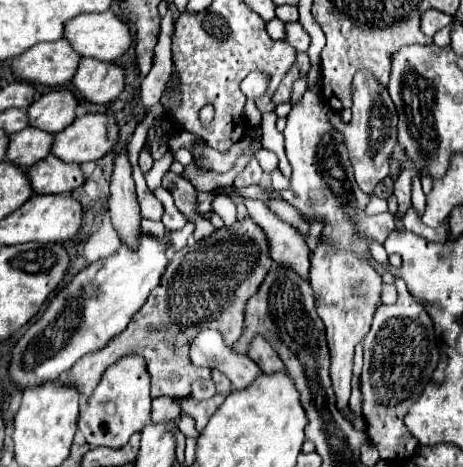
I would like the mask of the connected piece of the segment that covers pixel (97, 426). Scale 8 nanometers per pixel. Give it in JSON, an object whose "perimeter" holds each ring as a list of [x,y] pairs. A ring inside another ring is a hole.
{"perimeter":[[[124,355],[104,371],[98,387],[92,391],[78,417],[78,429],[92,447],[120,449],[130,441],[132,433],[144,429],[150,419],[150,401],[150,375],[146,371],[146,361],[140,359],[140,355]]]}

